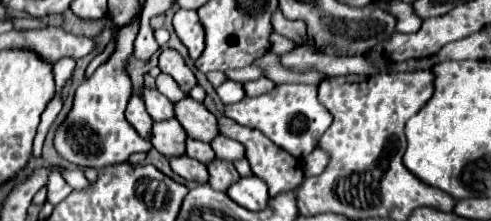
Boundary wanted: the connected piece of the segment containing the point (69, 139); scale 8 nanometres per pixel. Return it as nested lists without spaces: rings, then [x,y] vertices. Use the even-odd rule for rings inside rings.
[[[134,16],[128,24],[120,26],[114,34],[114,52],[112,56],[98,66],[98,70],[78,86],[74,96],[74,106],[66,122],[58,128],[54,146],[68,160],[78,166],[104,168],[110,164],[126,162],[134,152],[148,152],[152,144],[134,132],[128,124],[124,110],[132,96],[132,80],[128,74],[128,58],[134,54],[134,40],[140,30],[140,16]]]

